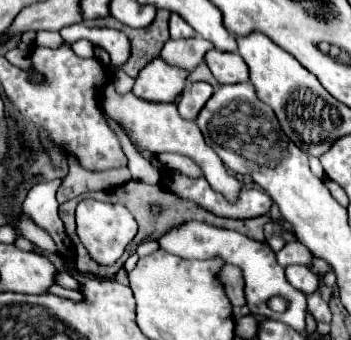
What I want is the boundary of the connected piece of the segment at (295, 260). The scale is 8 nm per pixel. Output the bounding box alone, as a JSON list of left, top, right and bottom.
[277,242,313,266]

